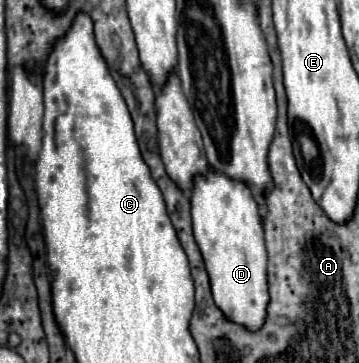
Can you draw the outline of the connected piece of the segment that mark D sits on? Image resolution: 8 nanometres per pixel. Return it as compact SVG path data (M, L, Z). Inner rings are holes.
M209 170L205 178L195 178L191 216L195 242L201 250L217 308L227 320L257 332L267 318L269 290L263 224L251 188L243 182L227 180L227 176L219 176L219 172Z

